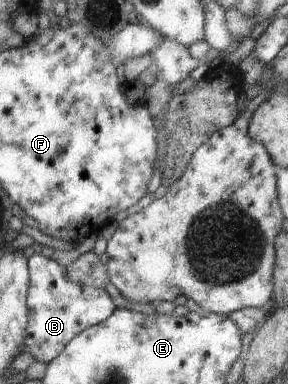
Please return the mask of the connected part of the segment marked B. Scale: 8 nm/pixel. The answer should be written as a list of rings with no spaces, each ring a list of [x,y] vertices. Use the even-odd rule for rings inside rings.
[[[31,252],[29,271],[32,285],[29,287],[27,304],[29,323],[26,328],[26,349],[37,361],[49,363],[61,354],[68,343],[81,331],[91,329],[107,321],[116,311],[109,294],[91,286],[82,286],[68,278],[67,268],[52,258]]]

